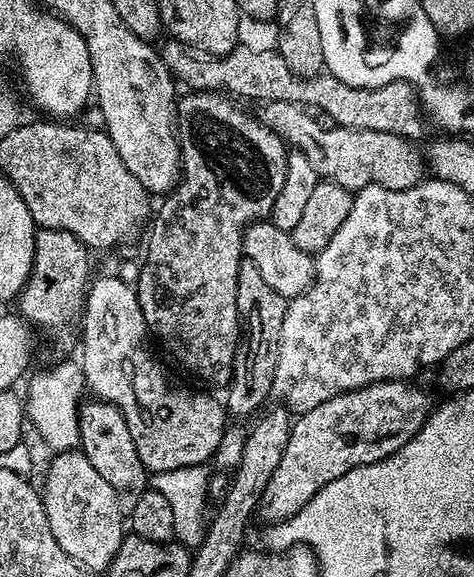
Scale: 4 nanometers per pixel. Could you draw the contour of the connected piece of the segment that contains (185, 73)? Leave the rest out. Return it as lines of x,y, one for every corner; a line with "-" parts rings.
167,37
165,41
164,57
167,68
181,85
183,82
191,91
225,91
227,95
237,96
239,99
259,98
259,103
262,104
296,102
303,108
313,108
315,111
333,116
338,126
388,132
407,140
418,140
422,134
422,122
418,119
418,91
407,82
393,82
376,88
352,88
352,84
344,84
344,80
336,80
336,76
328,72
311,78
300,78
296,74
291,74
284,56
274,48
257,50
254,46
239,44
232,52
219,56
206,54
188,44
178,42
175,38

